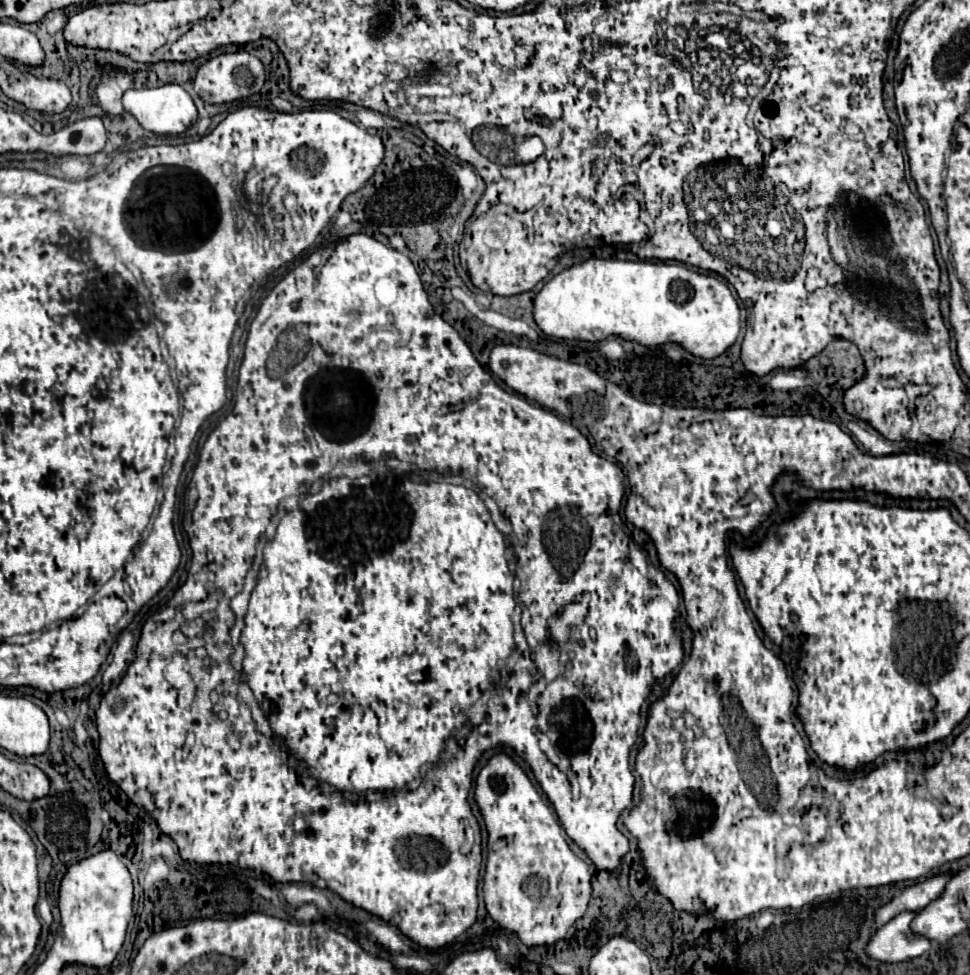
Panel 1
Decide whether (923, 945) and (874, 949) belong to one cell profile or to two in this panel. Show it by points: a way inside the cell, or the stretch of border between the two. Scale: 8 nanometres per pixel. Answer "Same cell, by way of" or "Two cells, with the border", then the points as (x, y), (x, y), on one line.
Same cell, by way of (894, 956)

